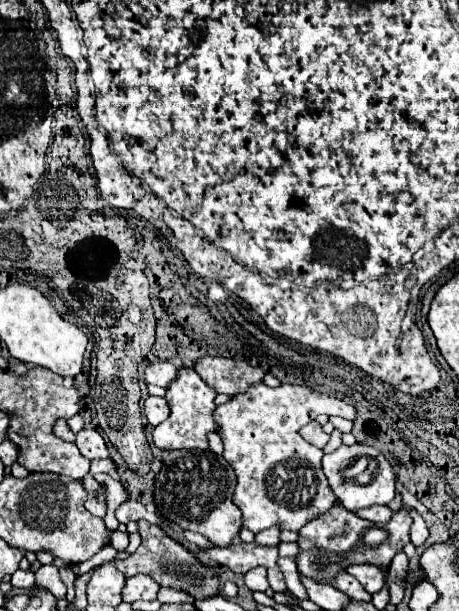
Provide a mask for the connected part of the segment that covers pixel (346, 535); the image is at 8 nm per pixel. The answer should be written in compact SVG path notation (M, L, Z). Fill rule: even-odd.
M335 504L333 508L329 508L329 512L313 518L309 524L305 524L299 530L299 538L297 538L299 554L295 558L297 570L301 576L307 576L307 578L315 580L317 584L329 584L349 564L375 564L379 568L387 568L391 564L393 556L397 552L401 552L403 546L409 542L411 524L413 524L411 516L405 510L399 510L399 512L395 512L395 516L391 518L389 524L377 524L379 528L383 528L387 532L387 540L377 546L365 546L361 542L361 536L373 524L369 520L361 520L357 514L349 512L341 504Z

